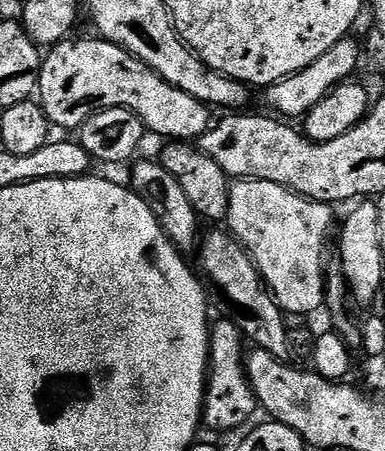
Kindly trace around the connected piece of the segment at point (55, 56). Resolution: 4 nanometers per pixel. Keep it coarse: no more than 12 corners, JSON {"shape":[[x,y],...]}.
{"shape":[[121,42],[51,45],[40,101],[57,125],[132,106],[166,138],[212,112]]}

